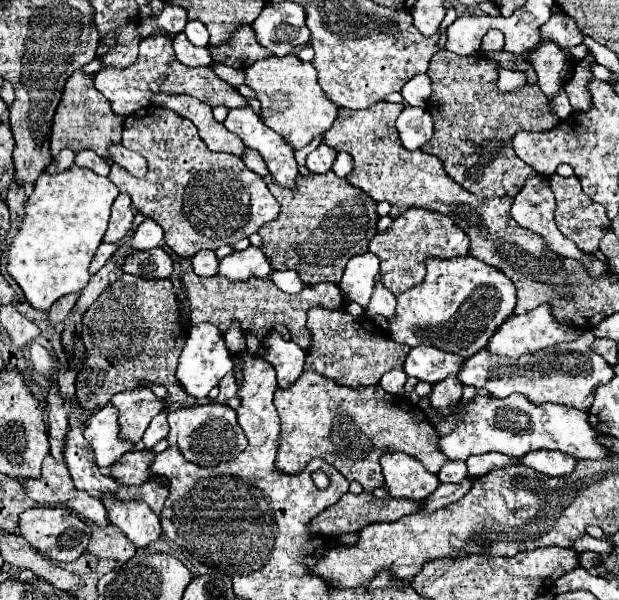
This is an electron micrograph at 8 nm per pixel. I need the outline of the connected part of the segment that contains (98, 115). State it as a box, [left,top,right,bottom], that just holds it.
[51,69,125,159]

